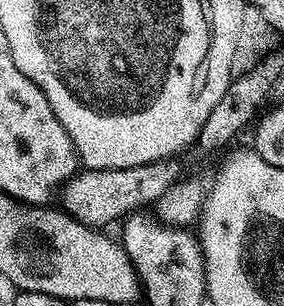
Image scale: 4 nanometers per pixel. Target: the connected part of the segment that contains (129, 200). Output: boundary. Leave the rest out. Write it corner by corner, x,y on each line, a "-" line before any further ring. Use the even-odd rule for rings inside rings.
173,158
152,161
128,169
79,170
77,175
73,175
60,188
61,210
86,227
102,229
107,226
105,223
116,222
117,224
125,220
127,215
133,215
141,209
149,208
157,203
160,197
164,197
167,189
177,183
183,174
178,162
177,158

